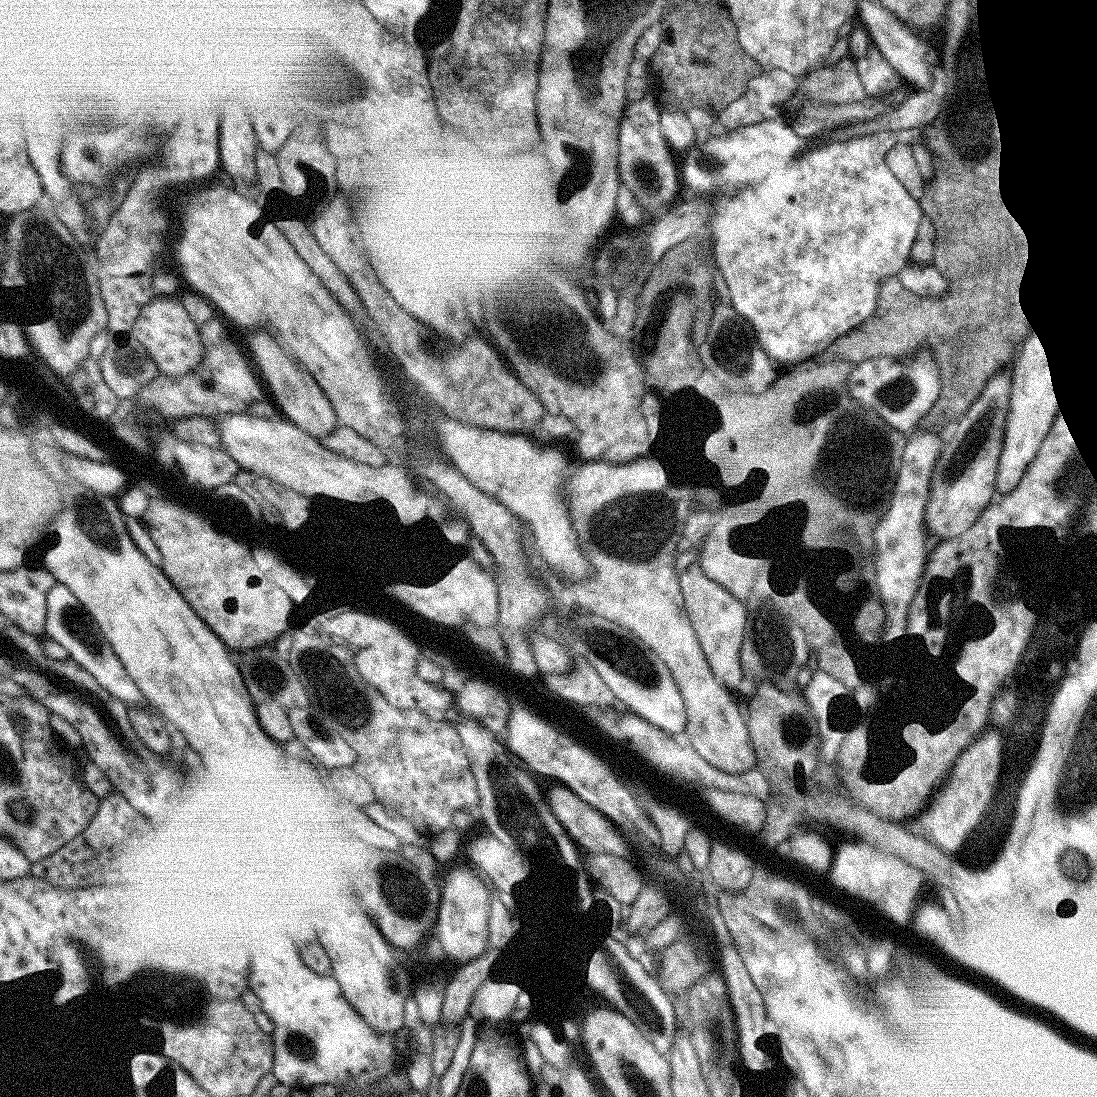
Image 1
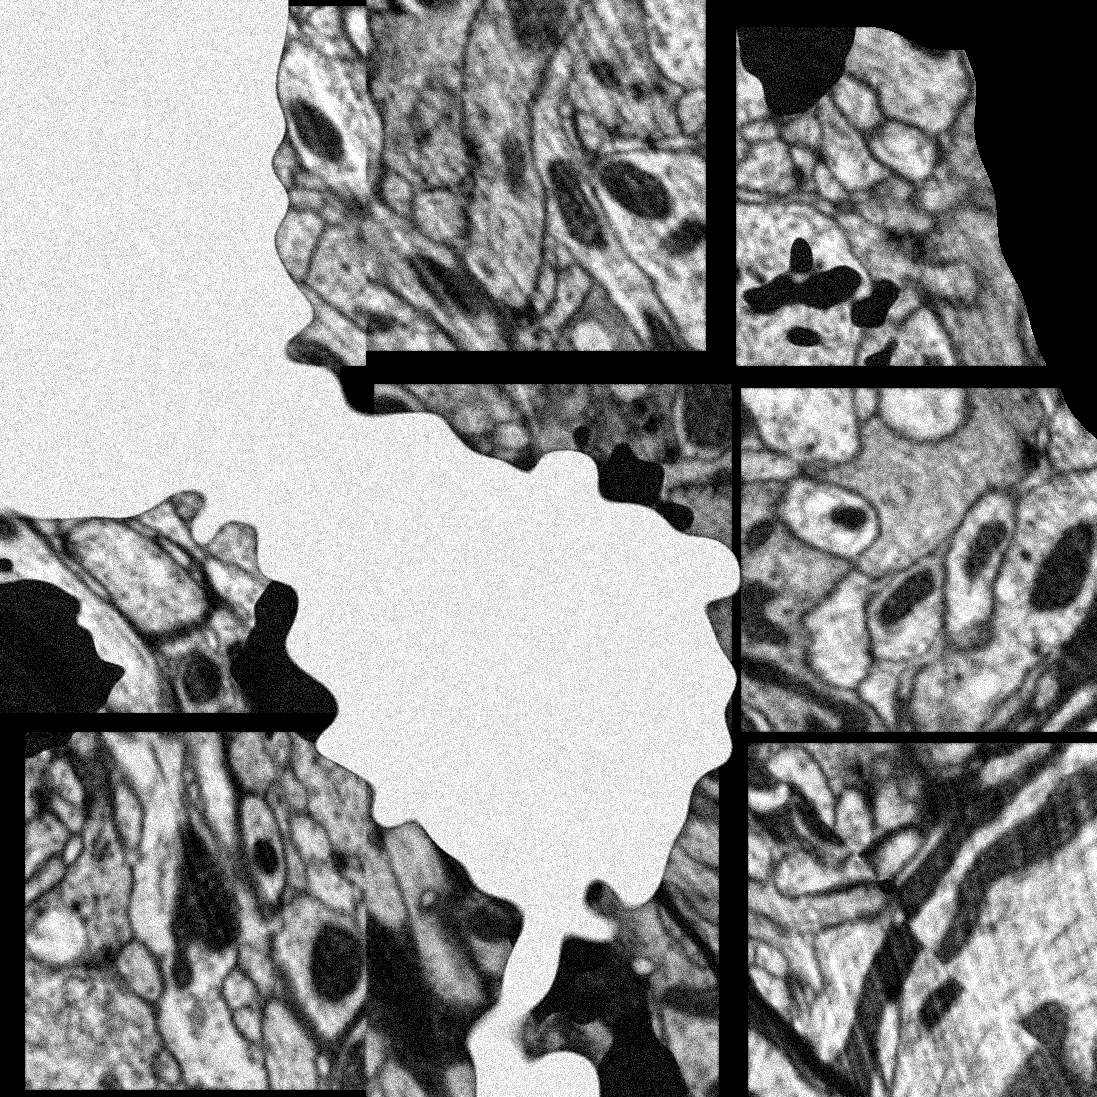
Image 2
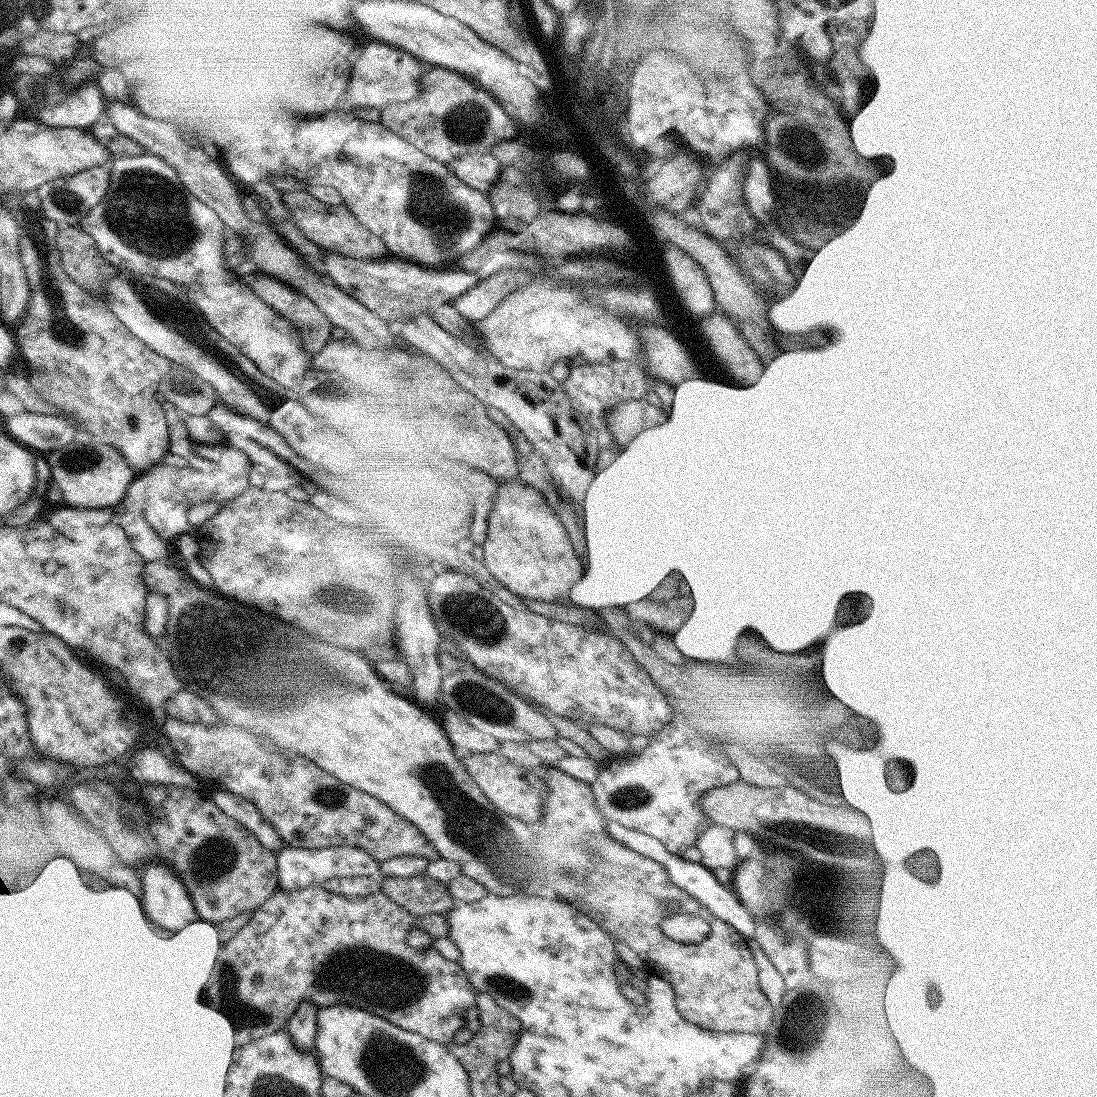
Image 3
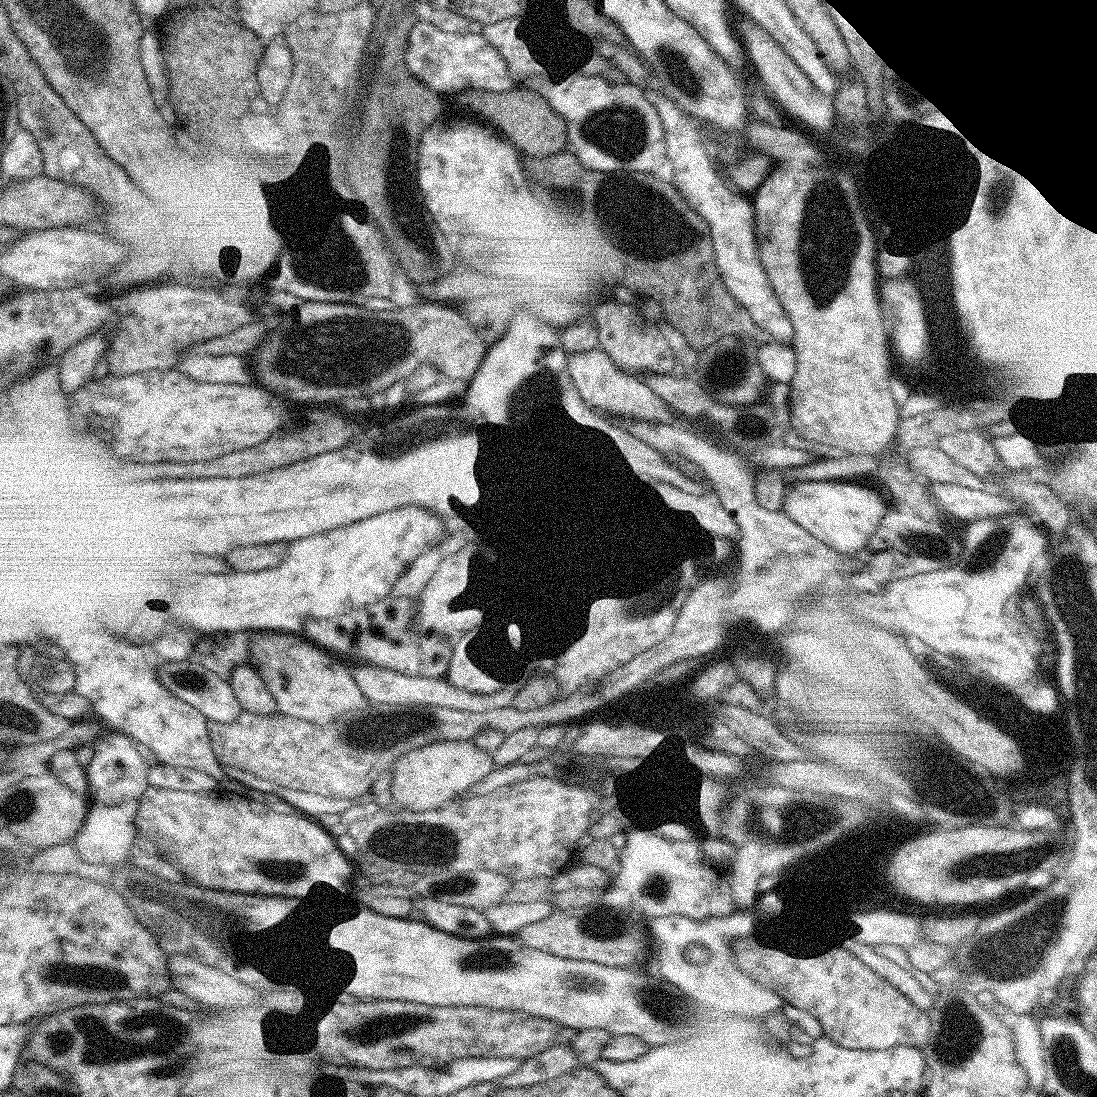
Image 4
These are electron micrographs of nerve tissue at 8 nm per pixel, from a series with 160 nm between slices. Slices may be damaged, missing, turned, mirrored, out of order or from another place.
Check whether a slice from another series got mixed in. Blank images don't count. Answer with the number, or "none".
none

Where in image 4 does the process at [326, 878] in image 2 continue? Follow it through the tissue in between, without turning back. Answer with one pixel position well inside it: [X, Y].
[507, 919]

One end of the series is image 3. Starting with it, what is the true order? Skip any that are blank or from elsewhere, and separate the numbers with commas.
3, 4, 1, 2

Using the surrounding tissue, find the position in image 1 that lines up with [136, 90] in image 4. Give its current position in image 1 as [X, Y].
[628, 31]

